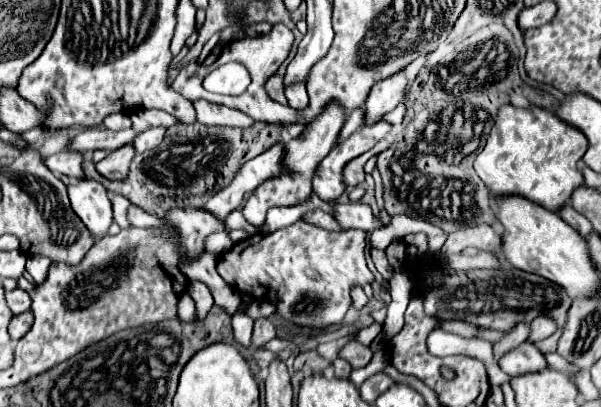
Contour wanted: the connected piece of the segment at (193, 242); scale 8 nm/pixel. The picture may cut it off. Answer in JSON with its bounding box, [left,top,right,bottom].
[166,207,224,257]

